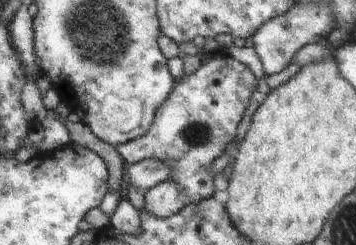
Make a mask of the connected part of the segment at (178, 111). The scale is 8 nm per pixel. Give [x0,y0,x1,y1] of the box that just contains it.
[116,54,257,203]

